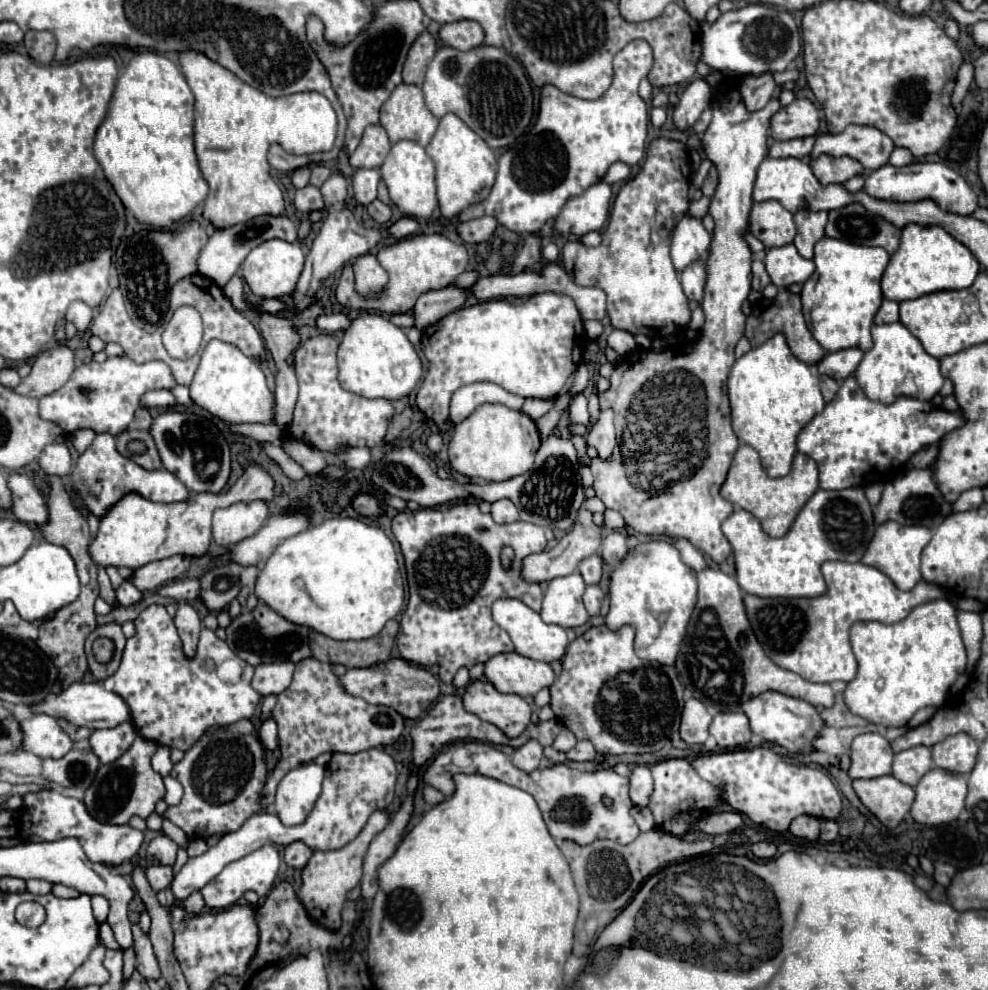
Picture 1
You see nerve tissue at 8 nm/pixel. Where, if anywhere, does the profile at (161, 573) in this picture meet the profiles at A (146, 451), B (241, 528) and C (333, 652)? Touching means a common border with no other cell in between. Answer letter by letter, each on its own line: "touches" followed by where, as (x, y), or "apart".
A: apart
B: apart
C: apart

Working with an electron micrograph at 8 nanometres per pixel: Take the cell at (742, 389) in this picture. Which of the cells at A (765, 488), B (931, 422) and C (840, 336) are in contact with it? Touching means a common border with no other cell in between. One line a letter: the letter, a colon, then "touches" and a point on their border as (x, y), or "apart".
A: touches (763, 467)
B: touches (803, 427)
C: apart

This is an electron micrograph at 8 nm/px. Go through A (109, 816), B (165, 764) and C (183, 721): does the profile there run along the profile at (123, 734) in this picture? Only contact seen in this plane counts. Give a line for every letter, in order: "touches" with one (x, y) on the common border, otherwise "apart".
A: touches (121, 755)
B: apart
C: touches (134, 727)

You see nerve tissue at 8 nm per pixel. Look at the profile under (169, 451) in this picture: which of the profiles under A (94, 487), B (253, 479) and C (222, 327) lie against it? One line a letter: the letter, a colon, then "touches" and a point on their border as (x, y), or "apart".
A: touches (178, 479)
B: touches (209, 491)
C: apart

